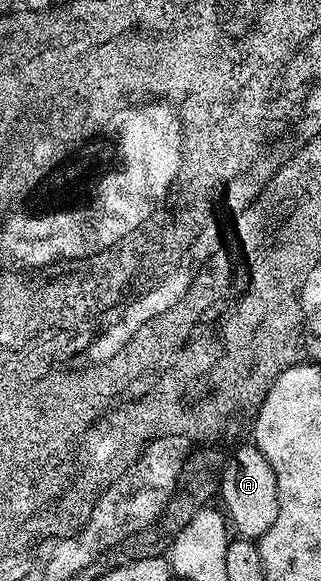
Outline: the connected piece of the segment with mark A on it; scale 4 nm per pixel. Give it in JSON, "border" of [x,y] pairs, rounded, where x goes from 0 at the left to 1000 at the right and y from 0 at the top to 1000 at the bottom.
{"border":[[[741,766],[710,783],[701,807],[688,812],[682,857],[701,862],[698,883],[748,924],[810,929],[832,909],[857,902],[857,888],[869,888],[863,828],[844,799],[832,799],[832,785],[819,785],[804,768]]]}

